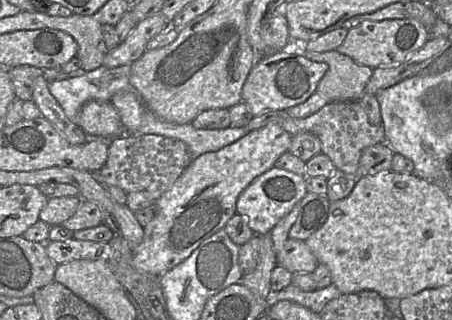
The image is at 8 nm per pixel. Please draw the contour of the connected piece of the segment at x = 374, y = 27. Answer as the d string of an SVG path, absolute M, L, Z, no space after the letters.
M415 19L365 20L357 26L348 29L345 40L336 50L349 56L358 64L371 67L372 69L393 67L404 62L429 39L429 30Z

